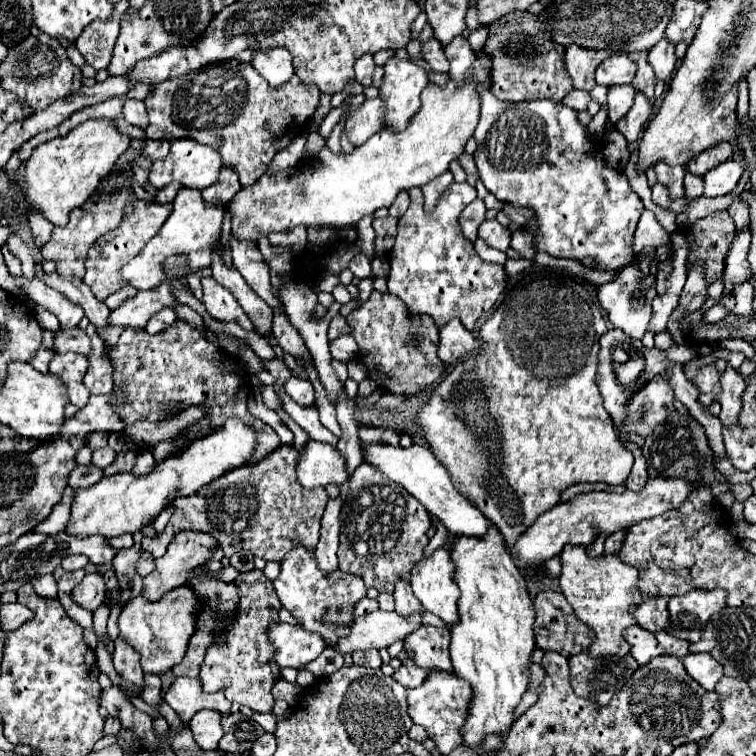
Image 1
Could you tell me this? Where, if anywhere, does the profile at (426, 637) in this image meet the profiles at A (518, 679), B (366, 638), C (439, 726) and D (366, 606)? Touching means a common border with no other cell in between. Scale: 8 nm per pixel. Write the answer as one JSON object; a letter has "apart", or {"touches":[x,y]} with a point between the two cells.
{"A":{"touches":[448,650]},"B":{"touches":[413,631]},"C":{"touches":[441,670]},"D":"apart"}

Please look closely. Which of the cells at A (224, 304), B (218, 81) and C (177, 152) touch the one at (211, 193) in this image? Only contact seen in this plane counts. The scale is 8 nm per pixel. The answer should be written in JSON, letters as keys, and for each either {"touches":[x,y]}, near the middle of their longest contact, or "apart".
{"A":"apart","B":{"touches":[235,172]},"C":{"touches":[215,181]}}

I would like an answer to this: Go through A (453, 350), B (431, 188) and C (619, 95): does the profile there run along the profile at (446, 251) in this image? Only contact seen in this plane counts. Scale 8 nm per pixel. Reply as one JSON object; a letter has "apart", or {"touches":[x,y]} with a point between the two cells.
{"A":{"touches":[459,322]},"B":{"touches":[437,199]},"C":"apart"}

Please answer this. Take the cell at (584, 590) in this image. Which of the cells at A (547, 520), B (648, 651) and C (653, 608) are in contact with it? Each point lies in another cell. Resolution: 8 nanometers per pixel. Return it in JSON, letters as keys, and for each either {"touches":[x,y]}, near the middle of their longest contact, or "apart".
{"A":{"touches":[572,545]},"B":{"touches":[626,640]},"C":{"touches":[632,613]}}

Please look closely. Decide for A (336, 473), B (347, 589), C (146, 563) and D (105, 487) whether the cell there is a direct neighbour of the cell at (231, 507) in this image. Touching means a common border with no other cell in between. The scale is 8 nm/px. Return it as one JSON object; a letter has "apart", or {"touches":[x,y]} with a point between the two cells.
{"A":{"touches":[305,486]},"B":{"touches":[294,546]},"C":{"touches":[149,554]},"D":{"touches":[211,481]}}

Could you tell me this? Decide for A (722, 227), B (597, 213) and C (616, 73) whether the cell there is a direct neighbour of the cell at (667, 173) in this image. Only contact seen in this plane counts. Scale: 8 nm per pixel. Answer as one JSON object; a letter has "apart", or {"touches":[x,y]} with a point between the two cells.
{"A":"apart","B":"apart","C":"apart"}

